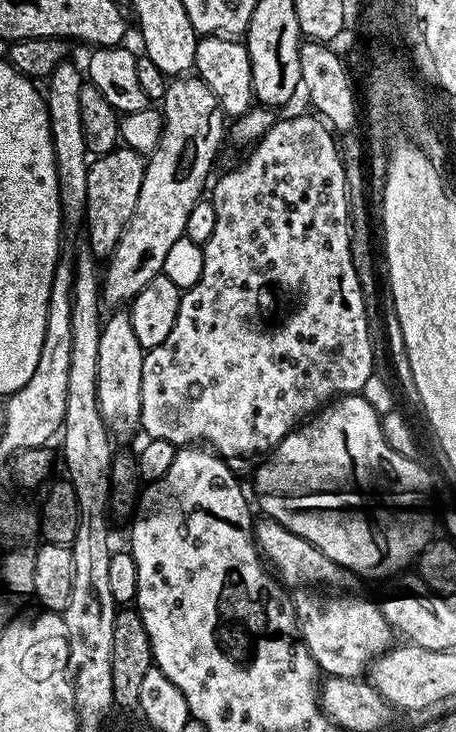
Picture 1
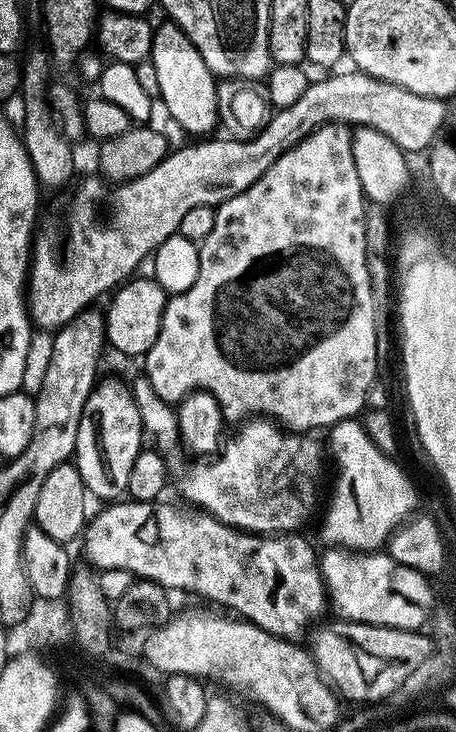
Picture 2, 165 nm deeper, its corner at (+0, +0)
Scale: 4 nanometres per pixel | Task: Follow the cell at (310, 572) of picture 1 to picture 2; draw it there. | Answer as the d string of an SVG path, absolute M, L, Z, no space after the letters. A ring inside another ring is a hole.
M124 498L101 507L104 509L87 521L82 533L84 556L93 564L91 567L96 570L121 568L131 572L133 577L153 580L169 590L181 588L184 592L197 592L202 599L213 600L221 604L216 605L221 609L231 610L237 617L249 620L270 634L283 636L285 640L295 641L300 638L296 636L307 633L321 619L319 616L326 609L328 594L320 577L318 552L312 549L310 541L303 540L300 534L241 532L203 510L175 508L164 503Z

